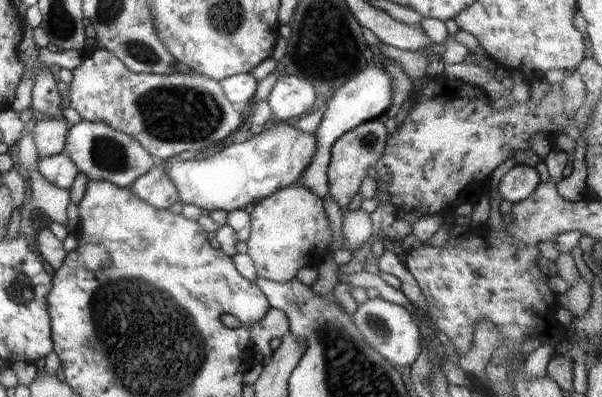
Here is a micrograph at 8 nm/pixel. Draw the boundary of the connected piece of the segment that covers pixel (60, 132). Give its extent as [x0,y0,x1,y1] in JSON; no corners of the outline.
[30,119,67,156]

